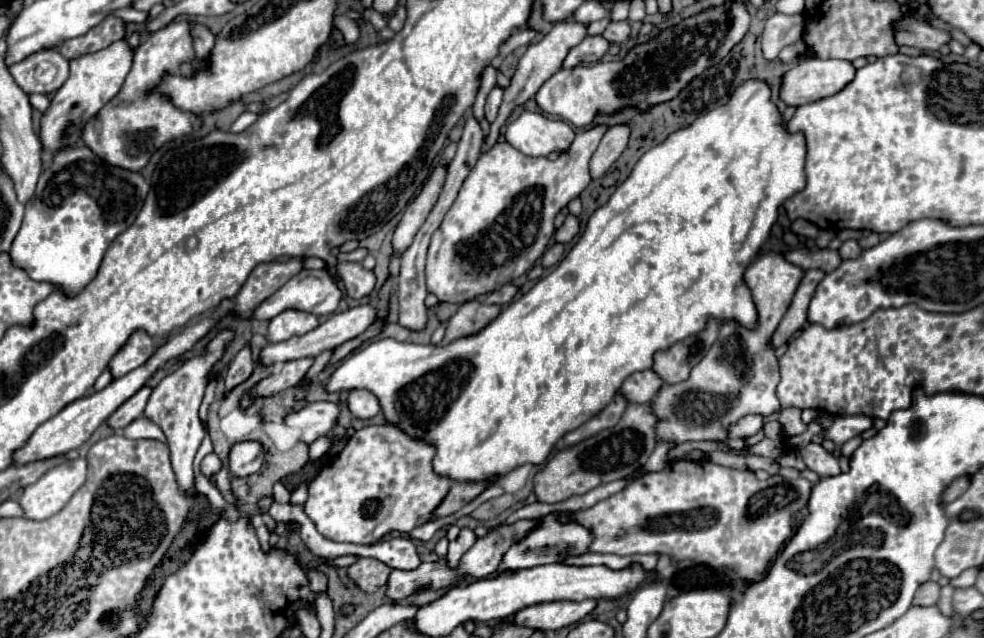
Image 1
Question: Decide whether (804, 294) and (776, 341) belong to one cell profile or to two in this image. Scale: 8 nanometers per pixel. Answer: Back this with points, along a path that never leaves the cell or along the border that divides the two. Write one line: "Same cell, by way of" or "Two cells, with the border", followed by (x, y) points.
Same cell, by way of (793, 318)

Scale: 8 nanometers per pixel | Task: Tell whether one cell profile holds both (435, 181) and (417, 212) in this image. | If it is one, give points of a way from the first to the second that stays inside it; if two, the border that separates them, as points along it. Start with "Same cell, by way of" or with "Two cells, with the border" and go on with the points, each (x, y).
Same cell, by way of (429, 197)

